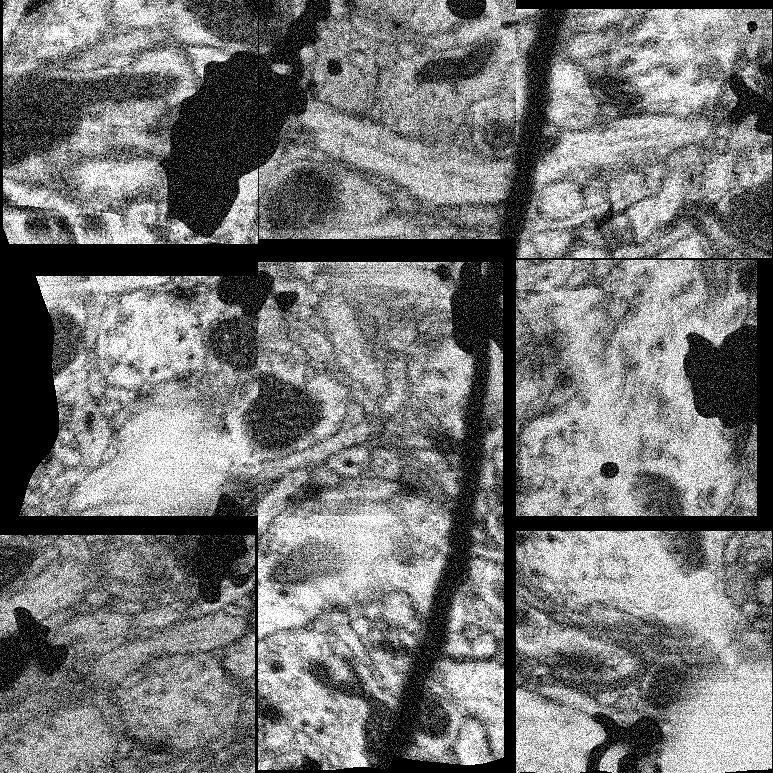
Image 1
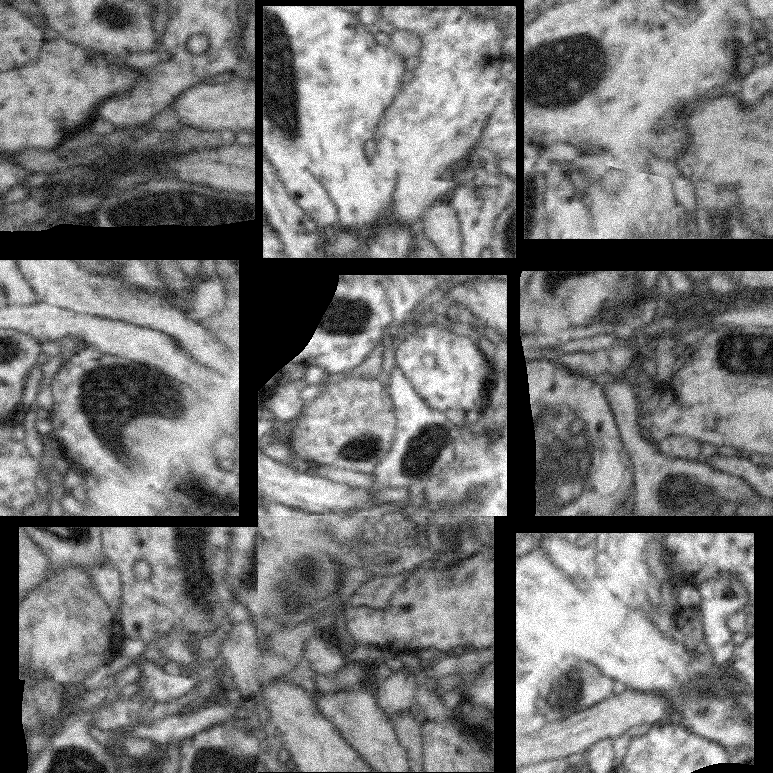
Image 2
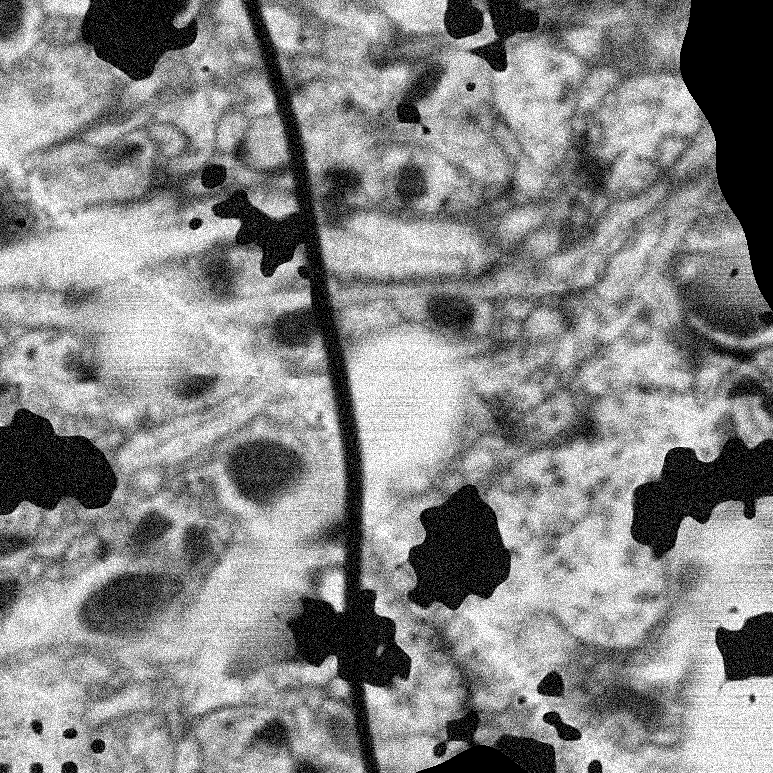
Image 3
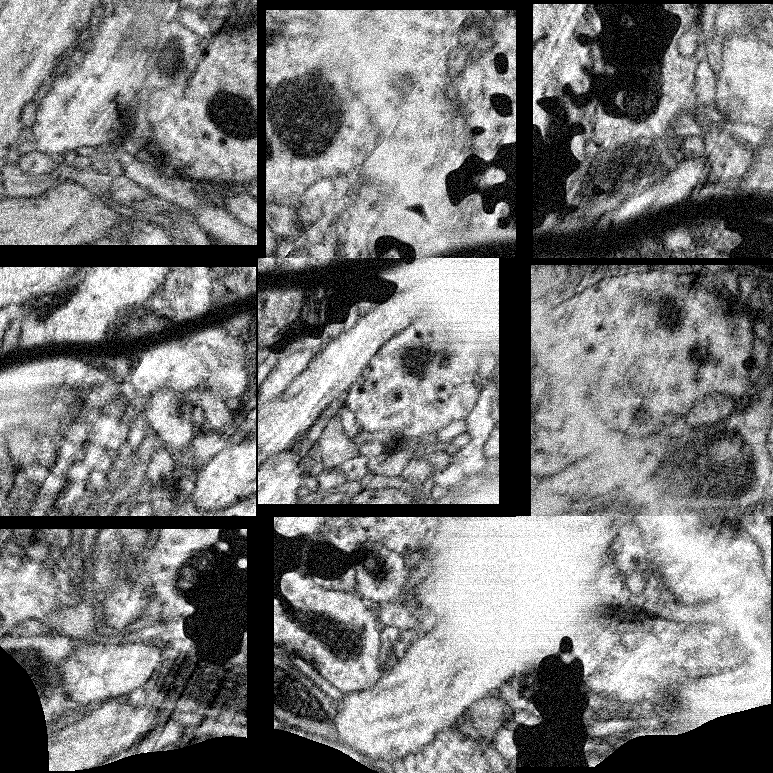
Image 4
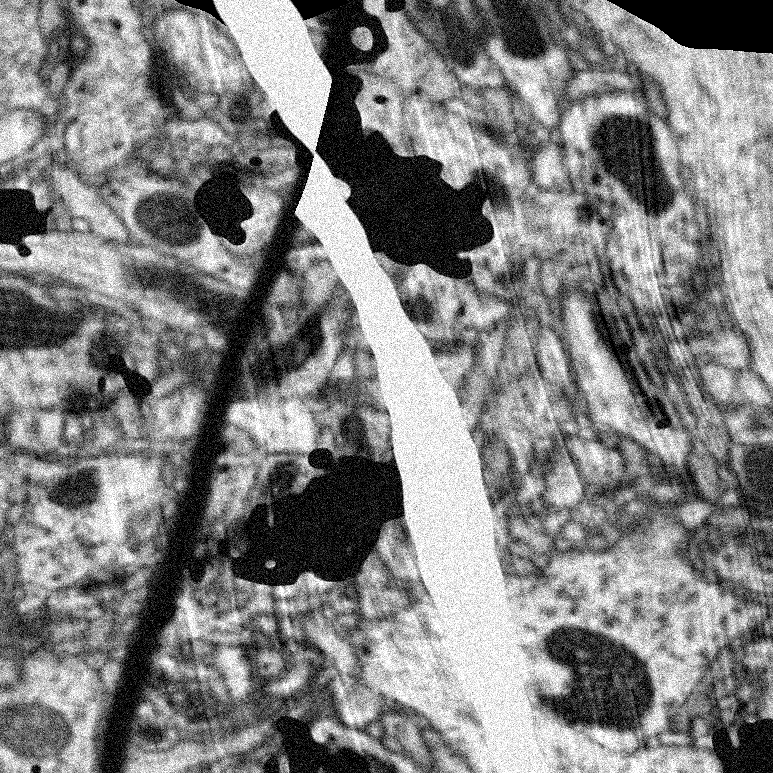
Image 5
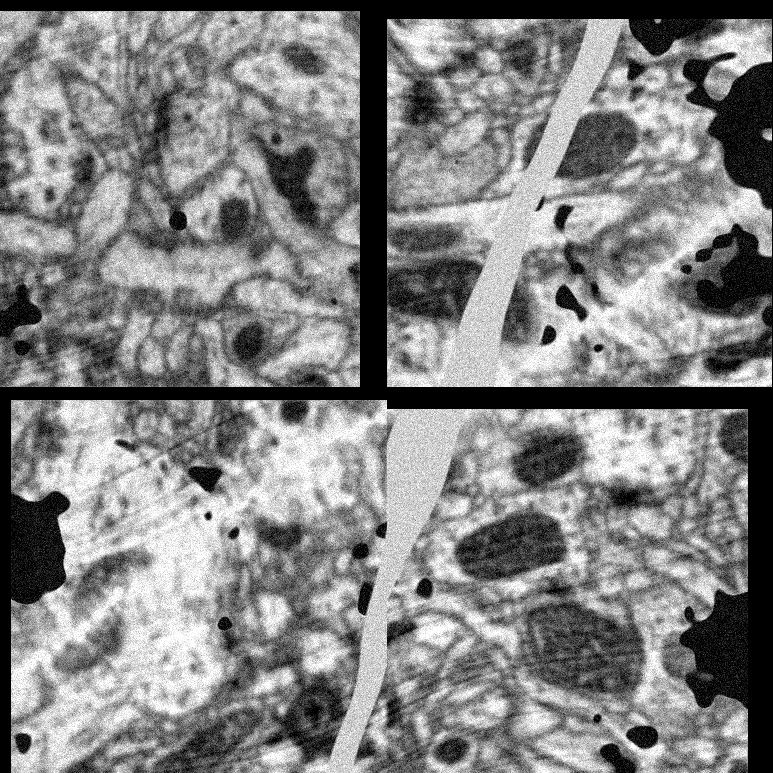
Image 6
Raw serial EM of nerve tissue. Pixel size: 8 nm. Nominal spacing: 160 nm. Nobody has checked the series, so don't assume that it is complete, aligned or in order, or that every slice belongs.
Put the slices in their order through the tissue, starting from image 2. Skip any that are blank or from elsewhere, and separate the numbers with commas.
2, 4, 5, 6, 1, 3

